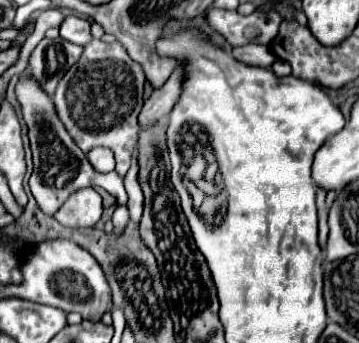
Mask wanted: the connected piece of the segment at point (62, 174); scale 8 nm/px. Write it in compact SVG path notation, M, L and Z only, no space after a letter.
M22 78L16 86L16 96L18 96L18 102L22 104L22 118L28 124L30 148L32 148L32 156L34 156L34 172L28 180L28 186L44 214L54 216L60 210L60 206L64 204L64 200L68 200L68 194L72 194L80 188L86 188L86 186L104 188L108 194L112 194L116 198L118 204L128 202L128 194L124 190L122 178L116 172L100 174L92 168L86 154L72 142L70 134L58 120L52 100L40 90L40 86L34 80Z

